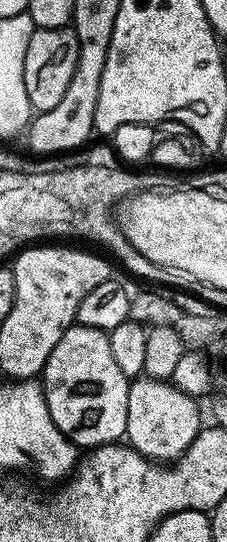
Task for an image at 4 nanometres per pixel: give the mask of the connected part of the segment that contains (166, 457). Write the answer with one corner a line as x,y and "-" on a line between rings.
141,375
128,386
126,403
126,441
143,457
157,463
171,463
194,443
200,434
200,409
197,398
182,392
171,380
156,381

